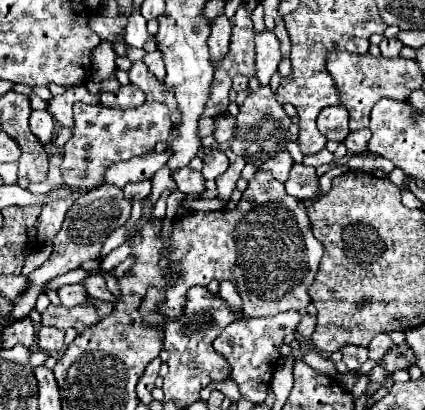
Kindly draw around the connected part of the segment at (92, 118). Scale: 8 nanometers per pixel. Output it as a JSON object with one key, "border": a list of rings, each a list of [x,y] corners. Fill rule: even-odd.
{"border":[[[146,101],[136,109],[116,109],[98,105],[76,103],[74,105],[74,131],[68,143],[64,145],[64,163],[62,177],[70,187],[92,189],[102,185],[104,171],[118,161],[128,161],[142,153],[154,151],[158,141],[166,141],[172,129],[170,109],[158,101]]]}

